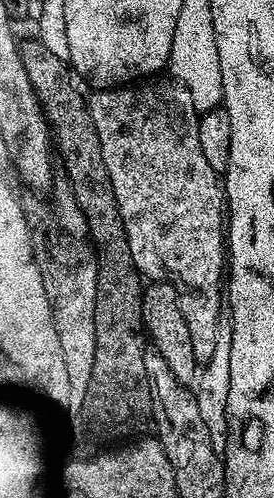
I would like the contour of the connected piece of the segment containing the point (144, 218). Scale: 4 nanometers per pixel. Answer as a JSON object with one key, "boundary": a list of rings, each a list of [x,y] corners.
{"boundary":[[[143,80],[135,85],[96,89],[95,95],[90,95],[89,98],[91,119],[93,128],[97,128],[97,140],[101,140],[101,156],[105,156],[105,169],[109,171],[109,180],[113,180],[113,196],[117,196],[117,204],[121,208],[121,220],[125,224],[129,252],[133,252],[133,264],[148,279],[168,282],[177,288],[179,307],[185,316],[185,324],[189,324],[193,356],[196,363],[204,364],[210,360],[217,349],[218,326],[225,314],[225,191],[221,185],[220,175],[213,168],[209,168],[209,163],[206,162],[205,156],[201,152],[201,140],[197,140],[200,111],[196,110],[193,104],[193,96],[189,96],[187,87],[182,82],[155,81],[159,80]]]}

